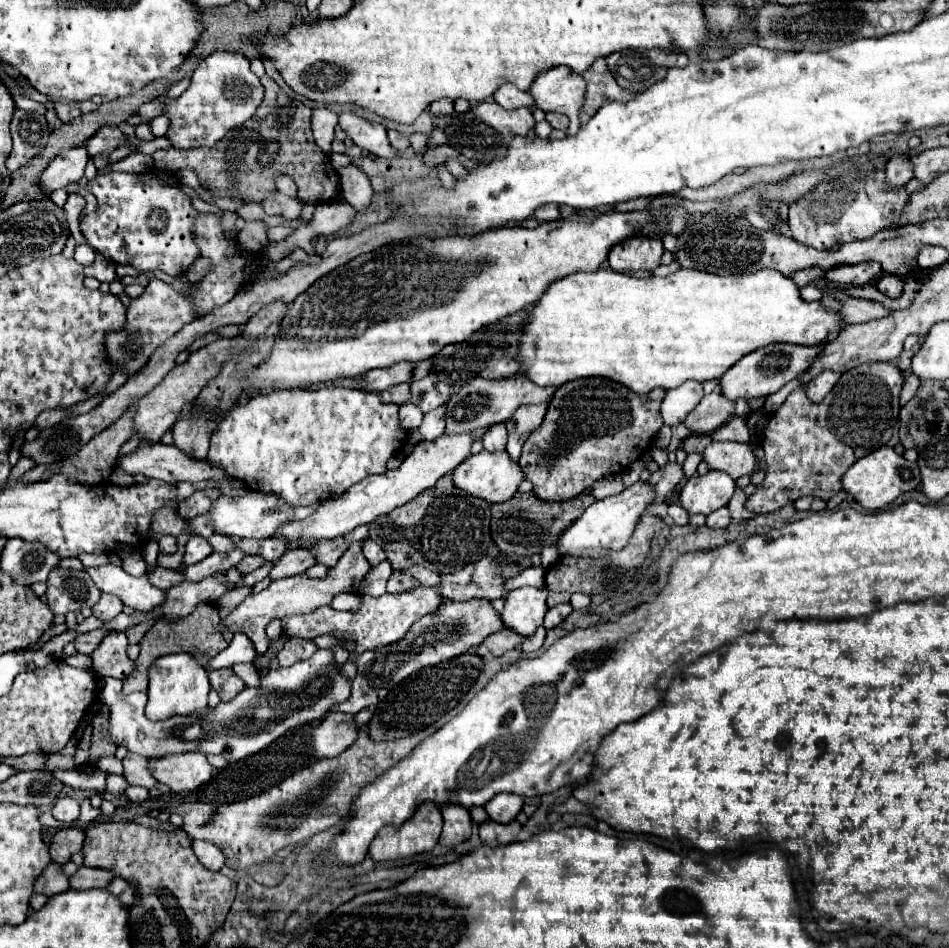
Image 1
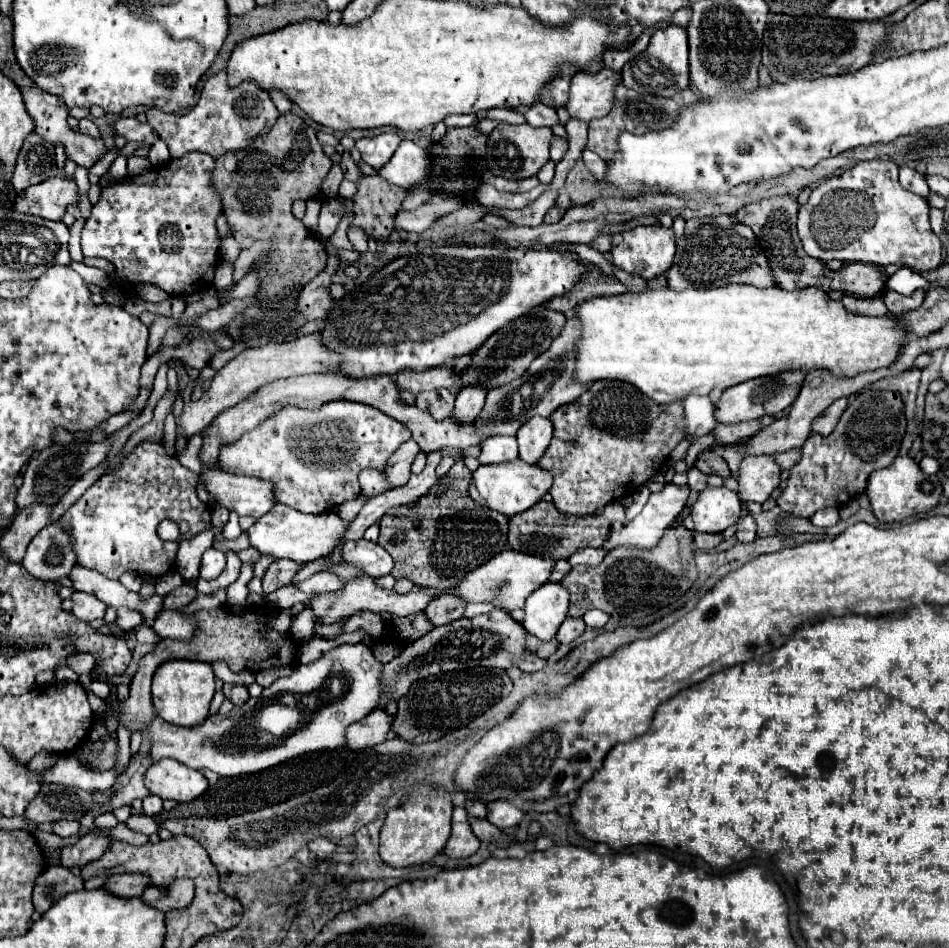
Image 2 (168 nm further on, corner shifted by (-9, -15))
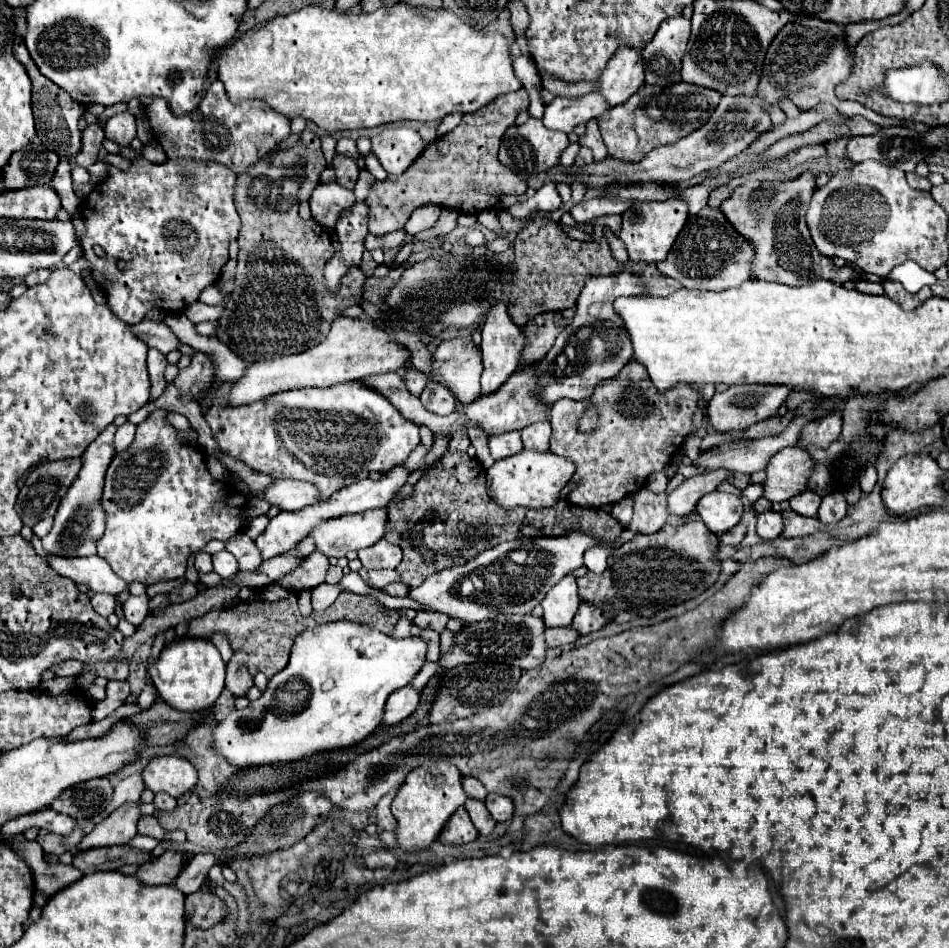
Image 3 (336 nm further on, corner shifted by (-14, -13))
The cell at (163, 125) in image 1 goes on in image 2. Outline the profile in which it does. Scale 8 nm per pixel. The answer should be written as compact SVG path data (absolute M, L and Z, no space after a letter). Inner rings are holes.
M157 140L157 142L151 146L147 158L149 158L149 162L151 162L153 166L161 166L161 164L167 164L167 162L171 160L169 150L167 150L167 146L165 146L163 140Z

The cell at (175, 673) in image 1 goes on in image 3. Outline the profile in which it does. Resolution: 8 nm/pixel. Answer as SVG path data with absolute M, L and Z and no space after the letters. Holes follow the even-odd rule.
M174 640L168 644L158 660L150 666L150 678L160 694L160 698L180 710L180 712L200 712L214 706L222 688L224 688L224 672L226 664L220 658L220 652L214 648L212 642L178 642Z

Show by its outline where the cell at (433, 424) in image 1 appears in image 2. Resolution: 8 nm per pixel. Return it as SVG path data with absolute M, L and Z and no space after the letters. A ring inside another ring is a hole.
M463 388L457 394L453 418L461 424L473 422L485 404L485 392L487 388Z

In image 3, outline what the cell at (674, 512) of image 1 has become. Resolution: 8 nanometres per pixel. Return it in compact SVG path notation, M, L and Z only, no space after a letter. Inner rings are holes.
M740 522L738 526L734 526L734 530L732 530L732 532L724 532L724 534L720 534L720 536L718 536L718 540L720 540L720 544L738 546L738 544L742 542L744 534L746 534L746 526Z

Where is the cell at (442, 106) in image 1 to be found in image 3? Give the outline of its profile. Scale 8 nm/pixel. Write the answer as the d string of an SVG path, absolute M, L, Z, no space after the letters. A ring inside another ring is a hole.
M524 88L518 90L518 94L496 98L490 106L484 106L474 114L464 114L456 130L430 142L404 174L388 176L384 182L376 180L366 198L370 234L386 236L402 230L410 214L424 204L438 204L458 212L478 214L482 210L492 210L502 194L524 194L528 188L526 182L498 162L498 146L506 128L514 124L518 112L528 110L528 104L530 98Z

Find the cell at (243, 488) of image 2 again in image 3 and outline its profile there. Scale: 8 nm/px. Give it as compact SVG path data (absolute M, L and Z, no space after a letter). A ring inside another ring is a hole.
M274 480L264 488L262 498L270 506L278 506L286 512L298 512L308 504L314 504L318 498L318 490L310 482L302 480Z

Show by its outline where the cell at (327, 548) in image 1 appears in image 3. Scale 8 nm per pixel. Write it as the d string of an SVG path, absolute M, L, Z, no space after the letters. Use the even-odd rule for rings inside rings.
M380 540L368 548L358 550L358 558L366 570L372 568L396 568L402 560L402 550L386 540Z

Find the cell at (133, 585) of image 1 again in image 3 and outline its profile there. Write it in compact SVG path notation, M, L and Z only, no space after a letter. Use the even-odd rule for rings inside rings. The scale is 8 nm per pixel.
M98 556L88 558L50 558L50 566L60 574L76 584L84 584L90 592L102 592L110 596L120 596L128 592L128 584L118 578L106 560Z

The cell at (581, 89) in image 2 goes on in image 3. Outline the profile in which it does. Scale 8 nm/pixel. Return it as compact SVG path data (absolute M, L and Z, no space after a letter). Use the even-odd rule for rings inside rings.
M620 50L602 70L596 80L596 94L600 94L610 108L626 102L644 84L644 70L640 50Z

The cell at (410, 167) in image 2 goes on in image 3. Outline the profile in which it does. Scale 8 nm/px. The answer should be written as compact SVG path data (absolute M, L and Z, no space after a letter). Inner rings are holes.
M374 154L366 156L366 170L376 178L376 180L386 180L388 172L384 172L384 168L380 166L380 162L374 158Z

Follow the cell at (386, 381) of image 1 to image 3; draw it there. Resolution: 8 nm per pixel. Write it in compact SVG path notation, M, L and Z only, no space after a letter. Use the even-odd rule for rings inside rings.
M464 338L442 340L432 352L432 370L428 380L446 386L458 402L474 402L480 396L482 358L478 346Z

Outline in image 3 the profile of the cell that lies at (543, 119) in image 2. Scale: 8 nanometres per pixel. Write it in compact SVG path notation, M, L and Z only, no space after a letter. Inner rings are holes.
M586 94L582 98L570 100L570 98L554 98L546 106L546 114L542 122L550 130L562 130L570 134L576 124L588 122L592 118L598 118L608 106L598 98L598 94Z

